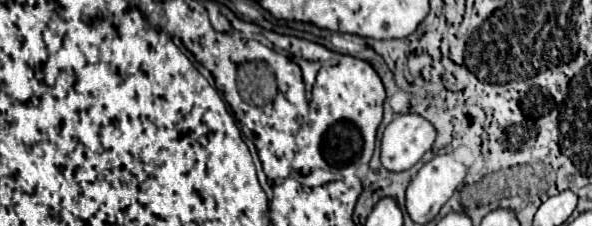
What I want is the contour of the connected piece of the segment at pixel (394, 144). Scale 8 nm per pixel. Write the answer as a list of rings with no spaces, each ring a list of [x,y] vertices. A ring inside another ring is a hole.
[[[397,114],[381,138],[381,164],[391,172],[409,170],[431,150],[437,138],[435,126],[419,114]]]

